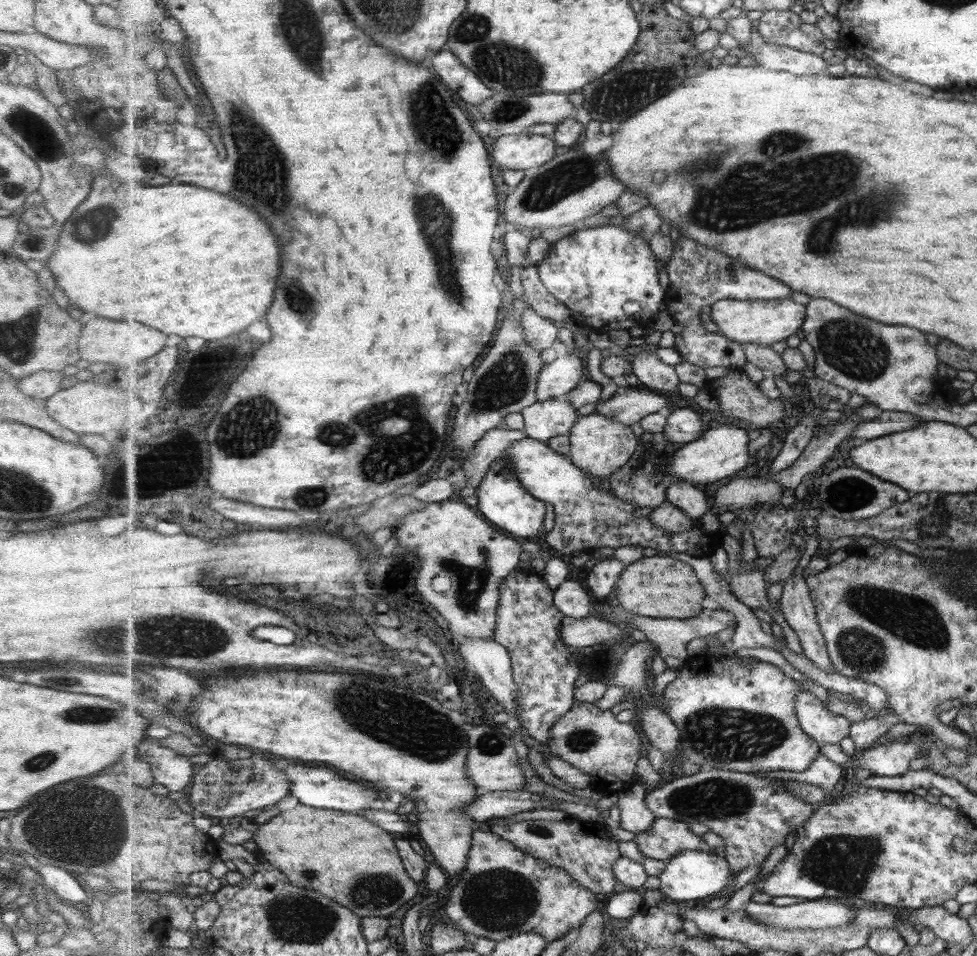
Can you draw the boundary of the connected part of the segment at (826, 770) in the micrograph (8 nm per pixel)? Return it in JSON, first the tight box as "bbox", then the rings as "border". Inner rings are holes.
{"bbox":[763,753,844,800],"border":[[[822,753],[816,759],[813,765],[810,766],[805,772],[791,772],[791,770],[771,770],[765,772],[763,776],[779,780],[793,780],[799,782],[808,782],[822,786],[828,798],[836,800],[837,796],[832,796],[831,792],[837,790],[836,786],[843,778],[844,765],[836,764],[826,758]]]}

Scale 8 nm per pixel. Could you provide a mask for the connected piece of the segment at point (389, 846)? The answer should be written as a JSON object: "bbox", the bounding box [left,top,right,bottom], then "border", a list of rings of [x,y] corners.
{"bbox":[253,804,420,918],"border":[[[298,804],[294,809],[282,811],[263,823],[254,832],[253,841],[257,844],[257,850],[261,851],[261,856],[289,876],[295,886],[313,888],[363,918],[401,914],[407,902],[420,892],[418,883],[405,868],[395,844],[396,837],[397,835],[363,818],[363,815]]]}

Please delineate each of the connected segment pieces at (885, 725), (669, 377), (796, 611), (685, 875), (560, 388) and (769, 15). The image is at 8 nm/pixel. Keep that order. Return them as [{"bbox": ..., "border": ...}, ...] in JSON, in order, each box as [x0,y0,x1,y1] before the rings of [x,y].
[{"bbox":[850,711,901,750],"border":[[[893,711],[891,715],[887,714],[882,717],[876,717],[874,719],[865,719],[861,722],[853,722],[851,725],[850,738],[853,740],[855,744],[855,748],[858,750],[871,748],[872,746],[876,746],[880,741],[886,736],[886,732],[895,724],[900,723],[901,717]]]},{"bbox":[632,352,682,394],"border":[[[656,352],[635,353],[632,365],[632,372],[638,376],[641,384],[661,394],[678,390],[682,383],[676,366],[663,362]]]},{"bbox":[780,573,836,672],"border":[[[801,573],[792,574],[783,584],[780,598],[782,614],[799,638],[804,655],[819,668],[833,672],[836,670],[819,624],[811,588],[806,580]]]},{"bbox":[659,850,734,900],"border":[[[684,850],[667,862],[663,874],[659,876],[659,890],[673,900],[708,900],[717,897],[730,884],[734,872],[722,853],[709,850]]]},{"bbox":[538,351,586,401],"border":[[[569,351],[566,355],[546,364],[538,376],[539,401],[559,399],[568,396],[579,383],[586,380],[585,357],[579,351]]]},{"bbox":[758,10,827,55],"border":[[[789,10],[766,11],[759,19],[758,31],[775,44],[822,55],[827,50],[825,34],[809,23],[805,15]]]}]

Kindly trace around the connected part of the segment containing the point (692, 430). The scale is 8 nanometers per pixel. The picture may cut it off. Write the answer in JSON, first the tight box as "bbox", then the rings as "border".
{"bbox":[664,407,703,445],"border":[[[680,407],[668,413],[668,424],[664,431],[669,443],[686,445],[697,441],[697,435],[703,436],[703,422],[697,411]]]}

